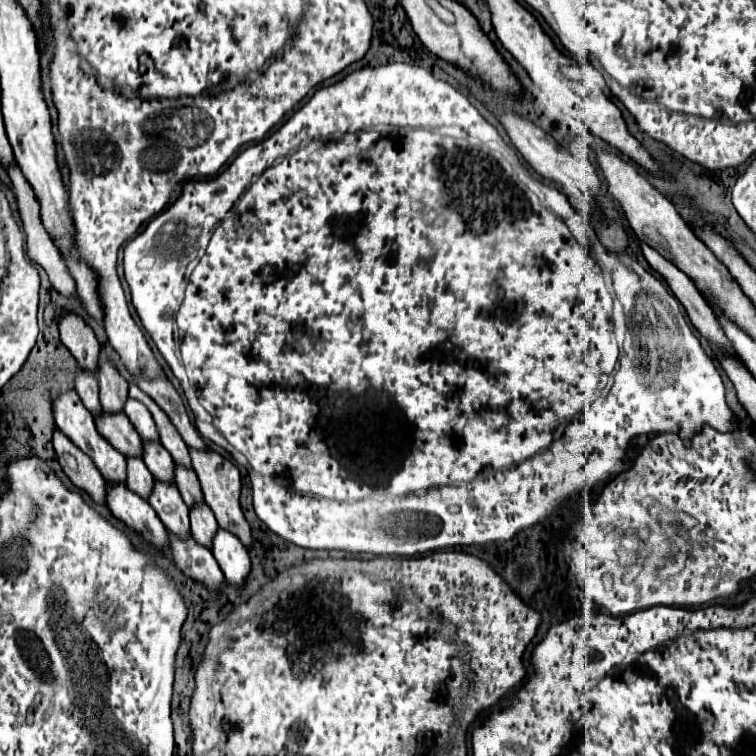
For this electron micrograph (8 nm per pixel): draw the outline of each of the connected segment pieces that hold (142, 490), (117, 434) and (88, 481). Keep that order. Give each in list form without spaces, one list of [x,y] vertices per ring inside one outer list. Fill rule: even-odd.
[[[128,458],[128,480],[126,480],[126,484],[128,484],[128,488],[132,488],[132,492],[136,492],[136,494],[144,496],[144,500],[148,500],[148,492],[152,492],[154,478],[140,458]]]
[[[124,412],[98,416],[96,428],[116,450],[120,450],[122,456],[140,456],[142,438],[138,436]]]
[[[58,428],[54,430],[54,450],[58,456],[58,462],[64,470],[64,474],[70,478],[70,482],[84,490],[96,504],[106,504],[104,492],[106,492],[106,482],[92,464],[92,460],[76,448]]]

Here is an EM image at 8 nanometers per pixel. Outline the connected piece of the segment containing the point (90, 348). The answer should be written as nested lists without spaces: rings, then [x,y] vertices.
[[[64,314],[58,320],[58,328],[60,328],[60,340],[76,358],[78,368],[96,372],[98,358],[100,358],[100,344],[92,328],[74,314]]]

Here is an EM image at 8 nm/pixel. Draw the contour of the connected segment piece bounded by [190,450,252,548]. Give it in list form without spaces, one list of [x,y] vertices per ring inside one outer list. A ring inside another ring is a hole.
[[[190,450],[190,456],[192,456],[192,466],[194,466],[194,472],[198,474],[198,480],[202,484],[202,492],[204,492],[204,500],[206,504],[212,508],[216,520],[218,520],[218,526],[220,528],[228,528],[228,532],[236,532],[236,536],[240,536],[240,540],[244,540],[244,546],[250,548],[252,546],[252,532],[248,528],[248,522],[244,518],[244,512],[240,508],[240,472],[238,468],[222,458],[218,452],[198,452],[198,450]]]

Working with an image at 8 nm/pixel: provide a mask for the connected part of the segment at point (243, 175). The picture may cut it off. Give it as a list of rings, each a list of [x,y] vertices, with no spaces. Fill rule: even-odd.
[[[388,64],[388,66],[378,66],[378,68],[370,68],[370,66],[368,66],[368,68],[362,68],[362,70],[356,70],[356,72],[352,72],[352,74],[348,74],[348,76],[346,76],[346,78],[344,78],[344,80],[340,80],[340,82],[336,82],[336,84],[332,84],[332,86],[326,86],[326,88],[320,88],[320,90],[318,90],[318,92],[316,92],[316,94],[314,94],[314,96],[312,96],[312,98],[310,98],[310,100],[308,100],[308,102],[306,102],[306,104],[304,104],[304,106],[302,106],[302,108],[300,108],[300,110],[296,110],[296,112],[294,112],[294,114],[292,114],[292,116],[290,116],[290,118],[288,118],[288,120],[286,120],[286,122],[284,122],[284,124],[282,124],[282,126],[280,126],[280,128],[276,128],[276,130],[274,130],[274,132],[272,132],[272,134],[270,134],[270,136],[268,136],[268,138],[266,138],[266,140],[262,140],[262,142],[260,142],[260,144],[254,144],[254,146],[248,146],[248,148],[246,148],[246,150],[242,150],[242,152],[240,152],[240,154],[238,154],[238,156],[236,156],[236,158],[234,158],[234,162],[232,162],[232,164],[230,164],[230,166],[228,166],[228,168],[226,168],[226,170],[222,170],[222,172],[220,172],[220,174],[218,174],[218,176],[216,176],[216,178],[206,178],[206,180],[192,180],[192,182],[186,182],[186,184],[184,184],[184,188],[182,188],[182,192],[180,192],[180,196],[178,196],[178,198],[176,198],[176,200],[174,200],[174,202],[172,202],[172,204],[170,204],[170,206],[168,206],[168,208],[166,208],[166,210],[164,210],[164,212],[160,212],[160,214],[158,214],[158,216],[154,216],[154,218],[152,218],[152,220],[150,220],[150,222],[148,222],[148,226],[146,226],[146,228],[144,228],[144,230],[142,230],[142,232],[140,232],[140,234],[136,234],[136,236],[134,236],[134,238],[132,238],[132,240],[130,240],[130,242],[128,242],[128,244],[126,244],[126,248],[124,248],[124,274],[126,274],[126,282],[128,282],[128,286],[130,286],[130,292],[132,292],[132,304],[134,304],[134,308],[136,308],[136,312],[138,312],[138,316],[140,316],[140,320],[142,320],[142,326],[144,326],[144,328],[146,328],[146,332],[148,332],[148,334],[150,334],[150,336],[152,336],[152,340],[154,340],[154,344],[156,344],[156,348],[158,348],[158,350],[160,350],[160,354],[162,354],[162,356],[164,356],[164,360],[166,360],[166,362],[167,362],[167,363],[168,363],[168,365],[169,365],[169,366],[170,366],[170,368],[172,368],[172,372],[174,372],[174,376],[176,376],[176,378],[178,378],[178,380],[180,380],[180,385],[181,385],[181,387],[182,387],[182,389],[183,389],[183,391],[184,391],[184,394],[185,394],[185,396],[186,396],[186,400],[188,400],[188,404],[190,404],[190,408],[192,408],[192,412],[194,412],[194,418],[196,418],[196,428],[198,428],[198,430],[200,430],[200,434],[202,434],[202,436],[204,436],[204,438],[208,438],[208,440],[210,440],[210,441],[212,441],[212,442],[213,442],[213,443],[215,443],[215,444],[216,444],[216,445],[218,445],[218,446],[219,446],[219,447],[221,447],[221,448],[223,448],[223,449],[224,449],[224,450],[226,450],[226,451],[227,451],[227,452],[228,452],[228,453],[229,453],[229,454],[230,454],[230,455],[231,455],[231,457],[232,457],[232,459],[233,459],[233,460],[234,460],[234,461],[235,461],[235,462],[236,462],[236,463],[237,463],[237,464],[239,464],[239,465],[241,465],[241,466],[243,466],[243,467],[245,467],[245,468],[246,468],[246,469],[247,469],[247,470],[248,470],[248,474],[249,474],[249,478],[250,478],[250,483],[251,483],[251,488],[252,488],[252,503],[253,503],[253,507],[254,507],[254,510],[255,510],[255,513],[256,513],[256,516],[258,516],[258,518],[260,518],[260,520],[262,520],[262,522],[264,522],[264,524],[266,524],[266,526],[268,526],[268,528],[270,528],[270,530],[272,530],[272,532],[276,532],[276,534],[278,534],[278,536],[282,536],[282,538],[284,538],[284,540],[288,540],[288,542],[292,542],[292,544],[296,544],[296,546],[302,546],[302,548],[310,548],[310,550],[340,550],[340,552],[352,552],[352,554],[356,554],[356,553],[368,553],[368,554],[374,554],[374,556],[414,556],[414,554],[424,554],[424,552],[434,552],[434,550],[442,550],[442,548],[450,548],[450,546],[468,546],[468,544],[486,544],[486,542],[494,542],[494,540],[510,540],[510,538],[514,538],[514,536],[516,536],[516,534],[518,534],[518,532],[520,532],[520,530],[522,530],[522,528],[528,528],[528,526],[532,526],[532,524],[536,524],[536,522],[540,522],[540,520],[544,520],[544,518],[546,518],[546,516],[548,516],[548,514],[550,514],[550,512],[552,512],[552,510],[554,510],[554,508],[556,508],[556,506],[558,506],[558,504],[560,504],[560,502],[562,502],[562,500],[564,500],[564,498],[568,498],[568,496],[572,496],[572,494],[574,494],[574,492],[580,492],[580,490],[584,490],[584,488],[590,488],[590,486],[594,486],[594,484],[596,484],[596,482],[602,482],[602,480],[610,480],[610,478],[612,478],[612,476],[614,476],[614,474],[616,474],[616,462],[622,462],[622,458],[624,458],[624,454],[626,454],[626,450],[628,450],[628,446],[630,446],[630,442],[632,442],[632,440],[634,440],[634,438],[638,438],[638,436],[642,436],[642,434],[662,434],[662,432],[676,432],[676,434],[678,434],[678,436],[680,436],[680,438],[692,438],[692,436],[694,436],[694,434],[696,434],[696,432],[700,432],[700,428],[704,428],[704,426],[712,426],[712,428],[716,428],[716,430],[720,430],[720,432],[734,432],[734,430],[738,430],[738,424],[736,424],[736,418],[734,418],[734,412],[732,412],[732,410],[730,410],[730,406],[728,406],[728,404],[726,404],[726,398],[724,398],[724,384],[722,384],[722,378],[720,378],[720,374],[718,374],[718,370],[716,370],[716,366],[714,366],[714,362],[712,362],[712,358],[710,358],[710,356],[708,356],[708,354],[706,354],[706,352],[704,352],[704,348],[702,348],[702,344],[700,344],[700,340],[698,340],[698,338],[696,338],[696,336],[694,336],[694,332],[692,332],[692,328],[690,328],[690,324],[688,324],[688,322],[686,322],[686,318],[684,318],[684,314],[682,314],[682,310],[680,310],[680,302],[678,302],[678,300],[676,300],[676,296],[674,296],[674,294],[672,294],[672,292],[668,292],[668,288],[666,288],[666,286],[664,286],[664,284],[662,284],[662,282],[660,282],[660,280],[658,280],[658,278],[656,278],[656,276],[654,276],[654,274],[650,274],[650,272],[648,272],[648,270],[644,270],[644,268],[642,268],[642,266],[640,266],[640,264],[638,264],[638,262],[636,262],[636,260],[622,260],[622,256],[620,256],[620,254],[606,254],[606,256],[608,256],[608,258],[600,258],[600,262],[598,262],[598,264],[600,264],[600,266],[602,266],[602,268],[604,268],[604,270],[608,270],[608,272],[610,272],[610,276],[612,276],[612,288],[614,288],[614,294],[616,294],[616,298],[618,298],[618,300],[620,300],[620,304],[622,304],[622,306],[624,306],[624,314],[626,314],[626,322],[628,322],[628,332],[626,332],[626,340],[624,340],[624,356],[622,356],[622,358],[620,358],[620,370],[618,370],[618,372],[616,372],[616,374],[614,374],[614,384],[612,384],[612,388],[610,388],[610,392],[608,392],[608,394],[606,394],[606,396],[604,396],[604,398],[602,398],[602,400],[594,400],[594,398],[596,398],[596,396],[598,396],[598,394],[600,394],[600,392],[602,392],[602,390],[604,390],[604,386],[606,386],[606,382],[608,382],[608,376],[610,376],[610,372],[612,372],[612,368],[614,368],[614,364],[616,364],[616,360],[618,360],[618,346],[616,346],[616,338],[614,338],[614,324],[612,324],[612,296],[610,296],[610,292],[608,292],[608,288],[606,288],[606,284],[604,284],[604,276],[602,276],[602,270],[600,270],[600,266],[598,266],[598,264],[596,264],[596,260],[594,260],[594,258],[592,258],[592,256],[590,256],[590,254],[586,254],[586,248],[584,248],[584,246],[582,246],[582,244],[580,244],[580,242],[578,242],[578,240],[576,240],[576,238],[574,238],[574,234],[572,234],[572,232],[570,232],[570,230],[568,230],[568,226],[566,226],[566,224],[564,224],[564,222],[562,222],[562,220],[560,220],[560,218],[558,218],[558,216],[554,216],[554,214],[552,214],[552,212],[548,212],[548,210],[546,210],[546,208],[544,208],[544,206],[540,206],[540,204],[538,204],[538,198],[536,198],[536,194],[534,194],[534,192],[530,192],[530,190],[528,190],[528,188],[526,188],[526,186],[524,186],[524,184],[522,184],[522,182],[520,182],[520,180],[518,180],[518,176],[516,176],[516,174],[514,174],[514,170],[512,170],[512,166],[510,166],[510,164],[508,164],[508,162],[506,162],[506,160],[504,160],[504,158],[502,158],[502,156],[500,156],[500,164],[498,164],[498,162],[496,162],[496,160],[494,160],[494,158],[492,158],[492,156],[488,156],[488,154],[480,154],[480,150],[478,150],[478,148],[476,148],[476,146],[474,146],[474,144],[470,144],[470,142],[468,142],[468,140],[458,140],[458,138],[452,138],[452,136],[442,136],[442,134],[438,134],[438,132],[430,132],[430,130],[426,130],[426,128],[432,128],[432,126],[450,126],[450,124],[452,124],[452,126],[458,126],[458,128],[462,128],[462,130],[464,130],[464,132],[466,132],[466,134],[468,134],[468,136],[472,136],[472,138],[478,138],[478,140],[482,140],[482,142],[486,142],[486,144],[488,144],[488,142],[492,142],[492,144],[494,144],[494,142],[496,142],[496,140],[500,140],[500,134],[498,134],[498,132],[496,132],[496,128],[494,128],[494,126],[490,126],[490,124],[488,124],[488,122],[484,122],[484,118],[482,118],[482,116],[480,116],[480,114],[478,114],[478,110],[476,110],[476,108],[472,108],[472,104],[470,104],[470,100],[468,100],[468,98],[466,98],[466,96],[464,96],[464,94],[460,94],[460,92],[458,92],[458,90],[456,90],[456,88],[454,88],[454,86],[450,86],[450,84],[448,84],[448,82],[444,82],[444,80],[436,80],[436,78],[434,78],[434,76],[432,76],[432,74],[430,74],[430,72],[428,72],[428,70],[424,70],[424,68],[420,68],[420,66],[410,66],[410,64]],[[378,124],[394,124],[394,126],[396,126],[396,128],[404,128],[404,130],[396,130],[396,132],[390,132],[390,134],[382,134],[382,132],[378,132],[378,130],[374,130],[374,126],[378,126]],[[568,296],[580,296],[580,306],[578,306],[578,328],[566,328],[566,326],[568,326]],[[175,322],[176,322],[176,326],[178,326],[178,342],[180,342],[180,344],[177,344],[177,343],[176,343],[176,340],[174,340],[174,327],[175,327]],[[586,404],[592,404],[592,406],[590,406],[590,408],[588,408],[588,410],[582,410],[582,414],[576,414],[576,412],[580,412],[580,408],[584,408],[584,406],[586,406]],[[562,424],[568,424],[568,426],[566,426],[566,430],[564,430],[564,442],[560,442],[560,440],[552,440],[552,438],[554,438],[554,432],[556,432],[556,430],[558,430],[558,428],[560,428],[560,426],[562,426]],[[418,490],[426,490],[426,492],[424,492],[424,494],[422,494],[422,496],[416,496],[416,494],[414,494],[414,492],[418,492]],[[370,496],[386,496],[386,500],[378,500],[378,498],[376,498],[376,502],[364,502],[364,504],[348,504],[348,502],[358,502],[358,500],[362,500],[362,498],[370,498]],[[384,518],[386,518],[386,532],[384,532],[384,524],[382,524],[382,536],[380,536],[380,528],[378,528],[378,532],[374,532],[374,540],[372,540],[372,520],[376,520],[376,522],[374,522],[374,530],[376,530],[376,524],[380,524],[380,520],[384,520]],[[396,518],[400,518],[400,524],[398,524],[398,528],[394,528],[394,524],[396,524],[396,522],[392,522],[392,520],[396,520]]]

